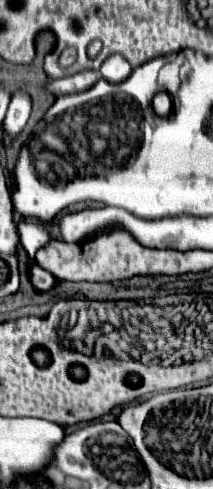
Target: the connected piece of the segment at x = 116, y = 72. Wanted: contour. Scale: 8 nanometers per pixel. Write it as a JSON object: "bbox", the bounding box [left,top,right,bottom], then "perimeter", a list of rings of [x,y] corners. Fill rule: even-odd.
{"bbox":[100,55,132,83],"perimeter":[[[110,55],[102,63],[100,73],[102,73],[102,79],[112,81],[112,83],[120,83],[120,81],[126,81],[130,77],[132,67],[130,67],[130,63],[122,55]]]}

